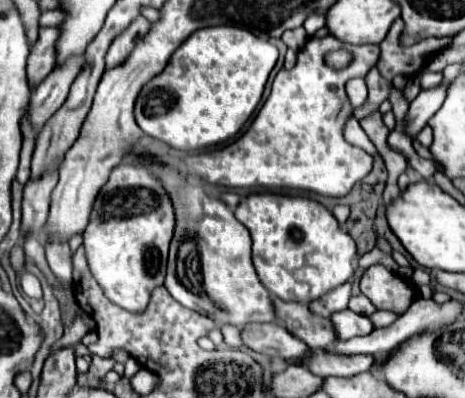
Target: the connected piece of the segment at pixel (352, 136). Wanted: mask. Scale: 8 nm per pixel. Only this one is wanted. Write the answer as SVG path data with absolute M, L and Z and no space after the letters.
M352 117L348 123L346 123L344 137L346 137L346 141L348 141L348 143L352 143L352 145L356 145L356 147L364 149L364 151L366 151L366 153L370 153L372 157L374 157L374 155L378 155L376 147L370 143L368 135L364 133L364 129L360 127L360 123L358 123L354 117Z

